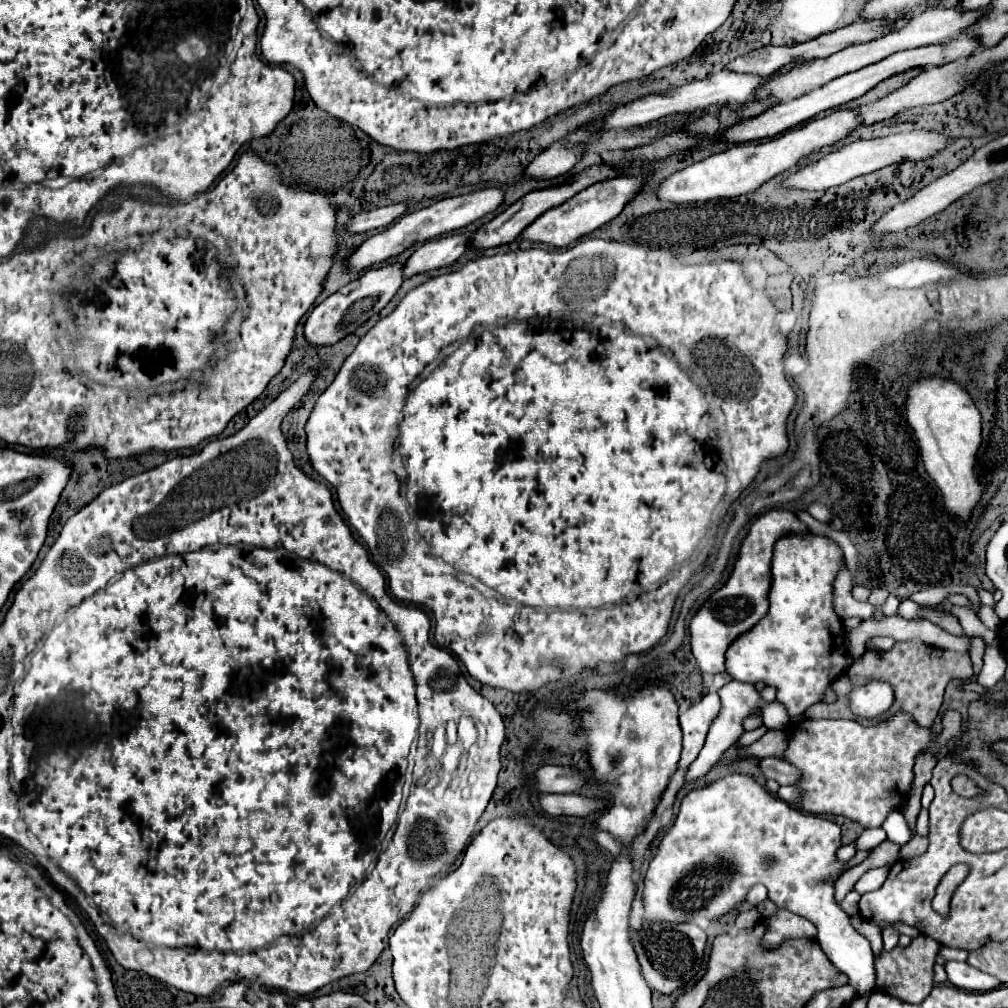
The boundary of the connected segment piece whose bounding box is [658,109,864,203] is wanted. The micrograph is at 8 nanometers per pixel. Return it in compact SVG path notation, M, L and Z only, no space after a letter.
M836 109L826 117L818 117L808 121L802 127L790 129L778 137L760 141L760 143L740 143L728 151L710 155L708 159L694 163L660 183L658 199L672 203L692 203L692 201L710 201L720 197L738 197L744 193L754 193L772 177L792 169L802 159L820 151L822 147L830 147L842 139L846 139L854 129L862 127L862 117L856 109Z

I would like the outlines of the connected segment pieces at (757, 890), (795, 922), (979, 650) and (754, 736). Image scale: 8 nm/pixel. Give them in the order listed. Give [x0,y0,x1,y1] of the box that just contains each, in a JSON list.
[[746,885,766,905],[762,909,816,947],[970,638,985,678],[737,725,768,746]]

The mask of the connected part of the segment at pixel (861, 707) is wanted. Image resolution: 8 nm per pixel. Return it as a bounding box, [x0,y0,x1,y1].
[850,681,894,717]

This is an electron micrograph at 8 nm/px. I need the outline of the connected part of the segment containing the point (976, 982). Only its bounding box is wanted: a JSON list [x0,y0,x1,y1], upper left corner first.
[944,961,1000,991]

